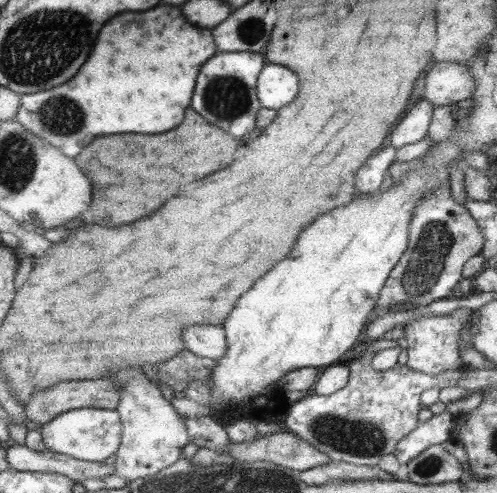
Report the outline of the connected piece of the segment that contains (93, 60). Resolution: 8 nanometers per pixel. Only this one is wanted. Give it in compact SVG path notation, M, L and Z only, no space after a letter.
M158 6L148 12L126 12L116 16L116 20L110 20L108 28L100 32L100 44L92 50L88 64L80 70L80 76L60 88L21 95L15 118L28 132L40 136L47 144L54 145L71 158L76 158L76 154L80 154L82 148L86 148L96 136L104 136L108 132L162 134L176 128L184 120L184 112L190 106L198 72L218 52L211 29L188 24L190 21L182 14L181 7L178 10L174 6Z

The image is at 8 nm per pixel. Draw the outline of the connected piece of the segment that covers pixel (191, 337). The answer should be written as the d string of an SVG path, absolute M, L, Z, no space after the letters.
M222 325L188 326L184 330L183 339L187 344L187 349L201 358L218 361L225 356L226 350L228 350L225 330Z

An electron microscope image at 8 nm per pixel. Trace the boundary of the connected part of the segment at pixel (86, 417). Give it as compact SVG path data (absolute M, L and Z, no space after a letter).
M79 408L58 415L40 428L44 445L51 452L72 456L88 462L103 462L110 458L123 440L123 420L116 409Z

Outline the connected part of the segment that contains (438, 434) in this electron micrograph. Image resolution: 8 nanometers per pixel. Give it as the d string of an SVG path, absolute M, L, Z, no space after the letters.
M450 412L436 414L430 420L421 422L419 427L402 439L394 454L400 464L406 464L428 446L452 440L452 430L455 426L454 416Z

